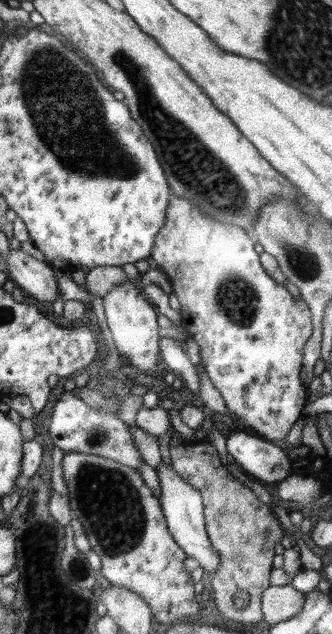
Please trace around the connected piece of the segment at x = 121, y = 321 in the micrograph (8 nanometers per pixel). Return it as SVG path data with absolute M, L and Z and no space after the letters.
M128 280L110 289L104 299L104 310L112 338L116 345L116 350L122 356L126 356L131 364L137 366L142 372L154 372L158 370L158 363L161 362L159 356L159 336L158 314L154 305L140 290Z

